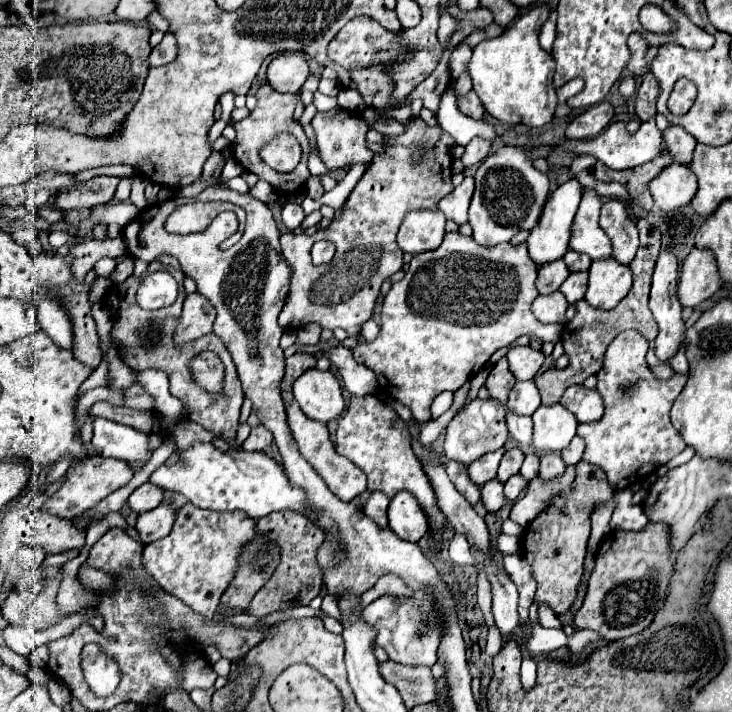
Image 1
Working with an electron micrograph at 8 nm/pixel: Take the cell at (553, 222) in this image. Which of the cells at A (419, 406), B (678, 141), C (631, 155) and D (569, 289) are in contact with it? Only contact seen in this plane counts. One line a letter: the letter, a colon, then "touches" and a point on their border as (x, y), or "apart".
A: touches (529, 255)
B: apart
C: apart
D: apart

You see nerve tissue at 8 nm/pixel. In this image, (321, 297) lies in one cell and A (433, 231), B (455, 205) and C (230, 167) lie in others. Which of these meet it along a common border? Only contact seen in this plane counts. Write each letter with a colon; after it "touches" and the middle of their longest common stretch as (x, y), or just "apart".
A: touches (403, 219)
B: touches (443, 197)
C: apart

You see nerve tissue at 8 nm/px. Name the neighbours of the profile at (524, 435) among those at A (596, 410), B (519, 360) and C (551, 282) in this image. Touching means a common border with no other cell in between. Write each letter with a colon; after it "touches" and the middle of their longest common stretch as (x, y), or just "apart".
A: apart
B: apart
C: apart

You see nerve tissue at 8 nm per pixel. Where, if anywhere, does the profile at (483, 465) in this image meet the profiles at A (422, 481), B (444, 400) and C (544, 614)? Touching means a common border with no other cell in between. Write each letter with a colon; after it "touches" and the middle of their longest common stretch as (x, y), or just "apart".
A: apart
B: apart
C: apart

